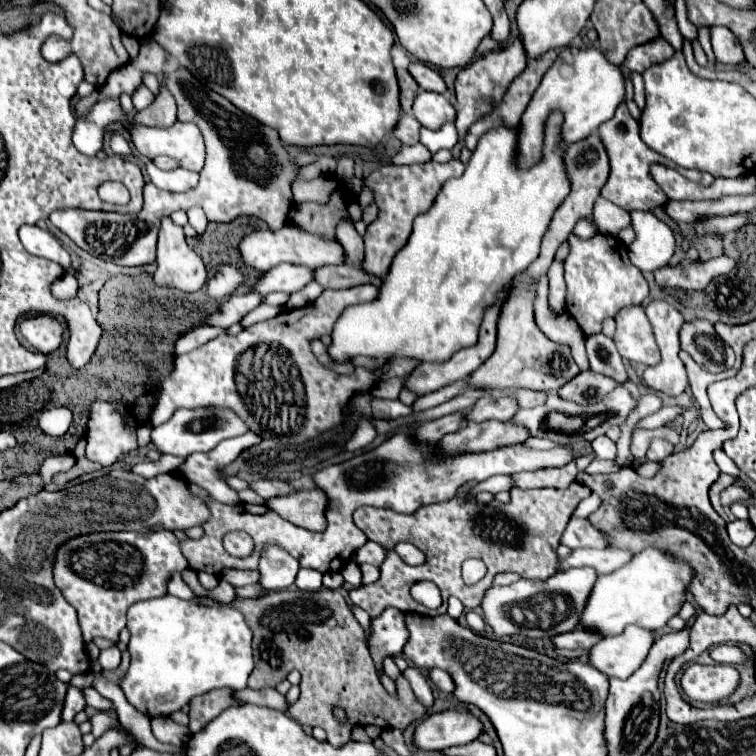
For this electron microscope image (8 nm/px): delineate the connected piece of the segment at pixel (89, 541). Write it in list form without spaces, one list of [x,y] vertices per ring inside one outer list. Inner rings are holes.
[[[172,531],[156,533],[96,533],[76,537],[58,549],[54,577],[68,603],[78,611],[84,641],[104,637],[118,641],[120,631],[126,627],[126,611],[132,603],[156,599],[166,593],[166,583],[176,571],[188,567],[186,557],[180,553],[180,541]]]

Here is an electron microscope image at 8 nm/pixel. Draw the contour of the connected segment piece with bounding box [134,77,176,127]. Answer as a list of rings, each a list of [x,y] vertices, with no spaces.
[[[160,77],[160,93],[156,101],[148,109],[138,111],[134,115],[134,121],[148,125],[148,127],[168,127],[176,121],[176,101],[172,93],[164,87],[162,77]]]

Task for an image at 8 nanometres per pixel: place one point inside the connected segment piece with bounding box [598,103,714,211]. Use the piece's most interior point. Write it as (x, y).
(629, 186)

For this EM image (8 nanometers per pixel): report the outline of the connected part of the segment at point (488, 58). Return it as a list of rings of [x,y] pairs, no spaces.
[[[518,37],[514,43],[506,45],[500,51],[488,51],[486,55],[476,57],[470,65],[466,65],[454,83],[454,91],[456,91],[456,129],[460,135],[460,143],[454,147],[454,157],[458,159],[460,149],[464,147],[462,137],[468,131],[468,127],[472,125],[472,121],[476,121],[476,117],[482,117],[484,113],[492,111],[492,105],[496,105],[496,101],[500,101],[500,93],[504,93],[504,89],[508,89],[508,85],[514,81],[516,75],[520,75],[526,69],[528,57],[524,53],[524,45],[522,39]]]

